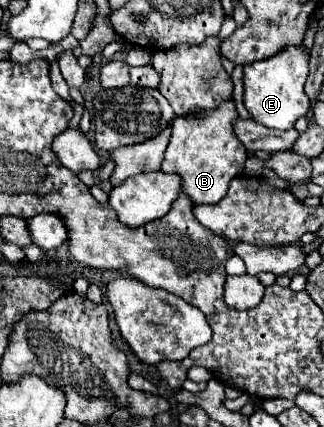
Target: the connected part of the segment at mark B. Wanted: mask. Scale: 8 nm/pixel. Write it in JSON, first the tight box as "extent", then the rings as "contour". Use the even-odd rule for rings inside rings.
{"extent":[160,101,248,205],"contour":[[[226,101],[220,107],[202,113],[198,119],[192,115],[184,115],[176,117],[172,123],[172,137],[160,171],[180,175],[182,193],[190,197],[194,205],[218,203],[226,195],[228,183],[244,169],[248,153],[232,131],[232,121],[236,117],[238,113],[234,101]]]}

